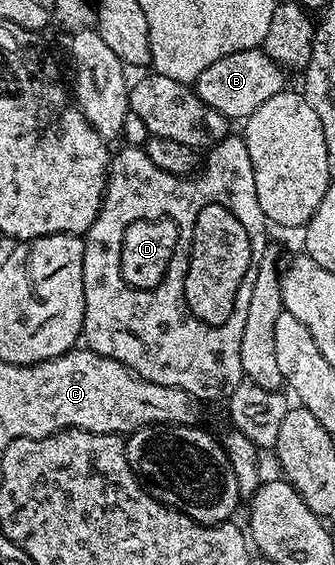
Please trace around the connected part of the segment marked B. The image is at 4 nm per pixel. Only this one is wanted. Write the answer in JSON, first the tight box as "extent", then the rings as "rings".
{"extent":[195,47,286,122],"rings":[[[260,47],[239,50],[235,54],[227,54],[227,58],[219,58],[219,62],[211,62],[203,74],[195,82],[195,91],[207,106],[219,110],[230,122],[244,121],[267,98],[279,94],[286,87],[282,65],[272,56],[267,55]]]}

